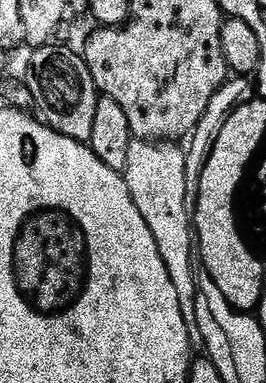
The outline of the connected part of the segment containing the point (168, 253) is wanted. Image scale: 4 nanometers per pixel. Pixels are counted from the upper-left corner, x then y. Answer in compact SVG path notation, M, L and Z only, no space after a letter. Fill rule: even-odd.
M136 139L130 145L130 153L126 157L126 169L122 174L130 189L130 197L134 197L134 205L138 205L138 213L146 217L146 225L150 225L150 233L154 233L158 253L162 253L162 261L166 261L166 273L170 273L170 281L174 281L174 289L178 289L178 301L182 305L182 317L186 317L186 333L192 342L193 352L200 353L204 351L204 338L202 329L198 325L196 269L194 258L192 259L192 223L188 220L190 209L186 205L187 160L185 148L176 143L150 143L147 139Z

